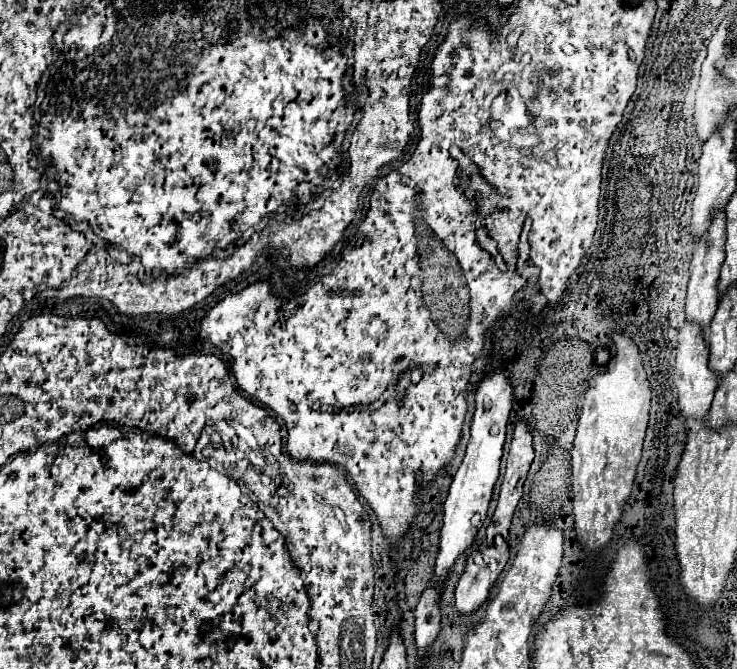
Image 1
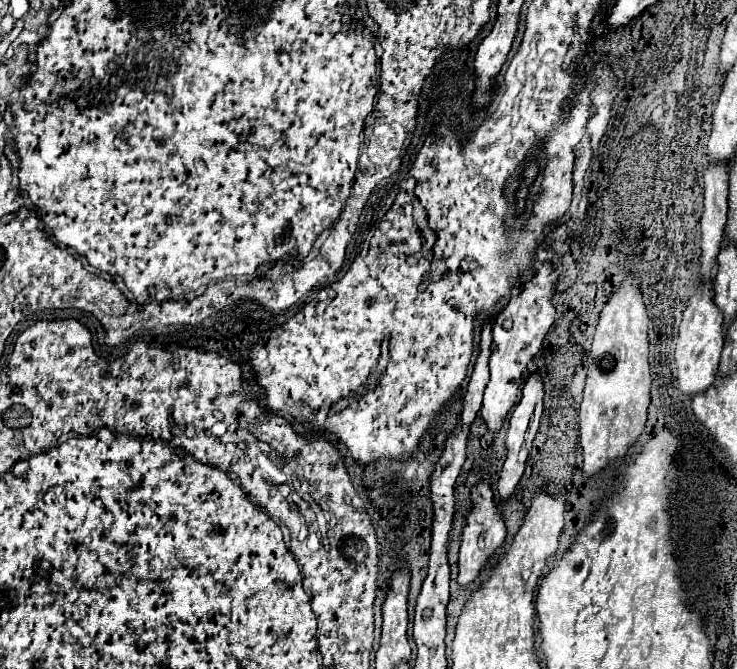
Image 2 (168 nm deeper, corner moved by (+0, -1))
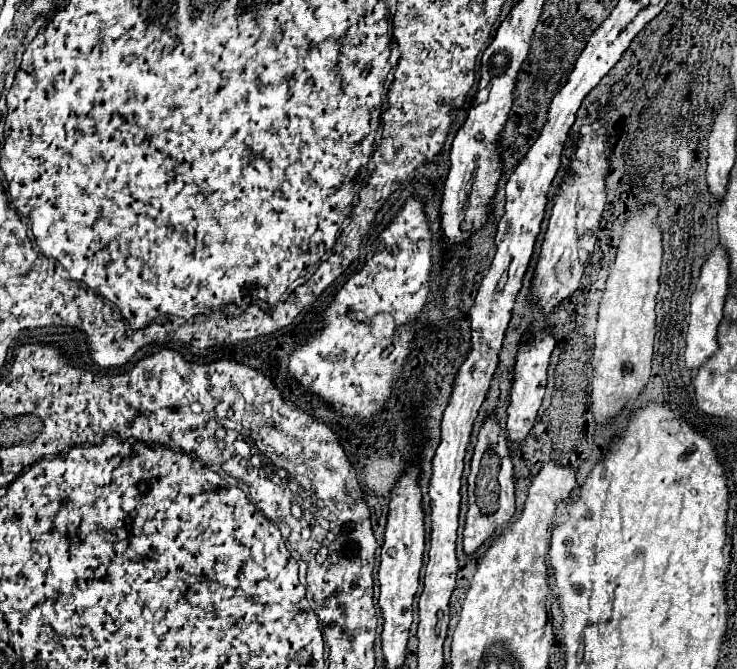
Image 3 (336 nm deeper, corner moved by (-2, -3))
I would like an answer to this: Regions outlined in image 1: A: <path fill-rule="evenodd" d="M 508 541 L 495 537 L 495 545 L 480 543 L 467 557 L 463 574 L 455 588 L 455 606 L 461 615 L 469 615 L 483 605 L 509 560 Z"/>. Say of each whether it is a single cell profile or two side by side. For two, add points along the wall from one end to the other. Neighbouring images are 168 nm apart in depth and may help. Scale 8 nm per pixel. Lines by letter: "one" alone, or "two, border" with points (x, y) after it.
A: one

